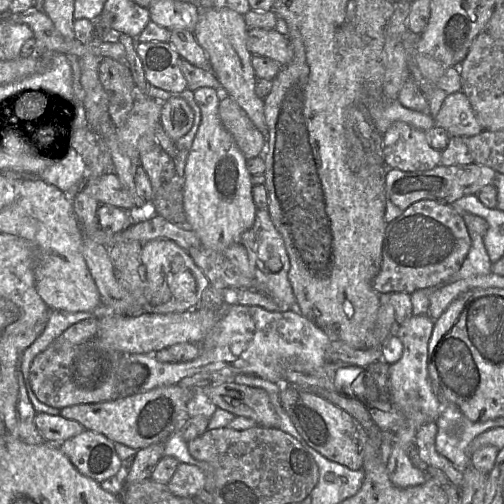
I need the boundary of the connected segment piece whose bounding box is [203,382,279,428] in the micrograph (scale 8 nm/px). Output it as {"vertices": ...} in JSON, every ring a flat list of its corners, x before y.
{"vertices":[[236,382,203,389,218,408,234,414,235,417,252,419,259,427,279,428,279,417,265,390]]}

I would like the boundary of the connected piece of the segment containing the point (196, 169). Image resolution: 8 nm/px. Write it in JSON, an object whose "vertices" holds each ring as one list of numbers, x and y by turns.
{"vertices":[[209,87,198,88,193,93,202,118,184,170,183,206,186,225,197,235,205,247,224,252,231,244,240,242,241,235,254,224,257,208,252,196,251,174,246,168,246,158,219,117,218,107,223,93]]}

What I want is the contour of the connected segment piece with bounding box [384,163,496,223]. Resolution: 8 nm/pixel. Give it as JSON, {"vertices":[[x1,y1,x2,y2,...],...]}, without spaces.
{"vertices":[[476,163,451,166,439,164,430,170,412,172,388,168,385,175,384,219,386,223,393,221,410,205,420,200,434,200,440,204,451,205,463,196,476,195,484,186,492,185,495,176,496,172,493,169]]}

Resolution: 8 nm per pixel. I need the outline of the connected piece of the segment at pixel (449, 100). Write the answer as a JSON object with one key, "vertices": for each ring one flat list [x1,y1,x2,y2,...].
{"vertices":[[462,91,445,98,435,116,435,124,456,137,475,136,483,130,469,99]]}

